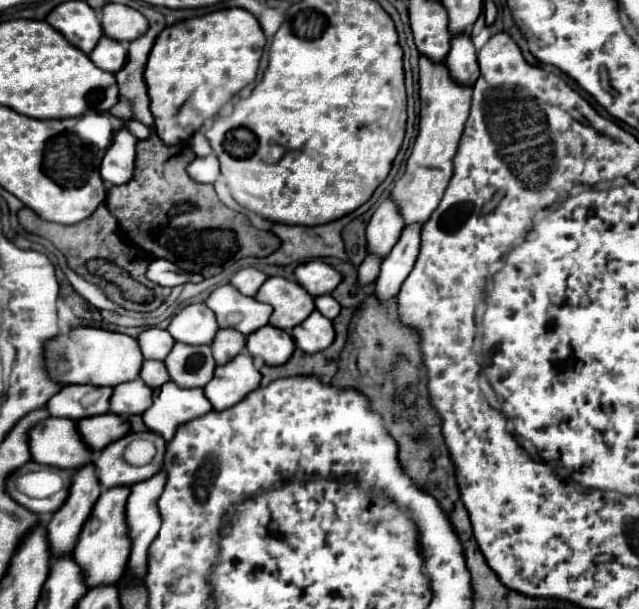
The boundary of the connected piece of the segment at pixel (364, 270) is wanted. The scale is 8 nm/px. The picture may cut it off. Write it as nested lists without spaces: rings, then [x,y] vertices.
[[[369,253],[369,255],[365,257],[365,261],[359,265],[359,283],[361,283],[361,285],[367,285],[367,283],[371,283],[371,281],[377,279],[381,261],[383,261],[383,259],[381,259],[379,255],[373,255],[373,253]]]

